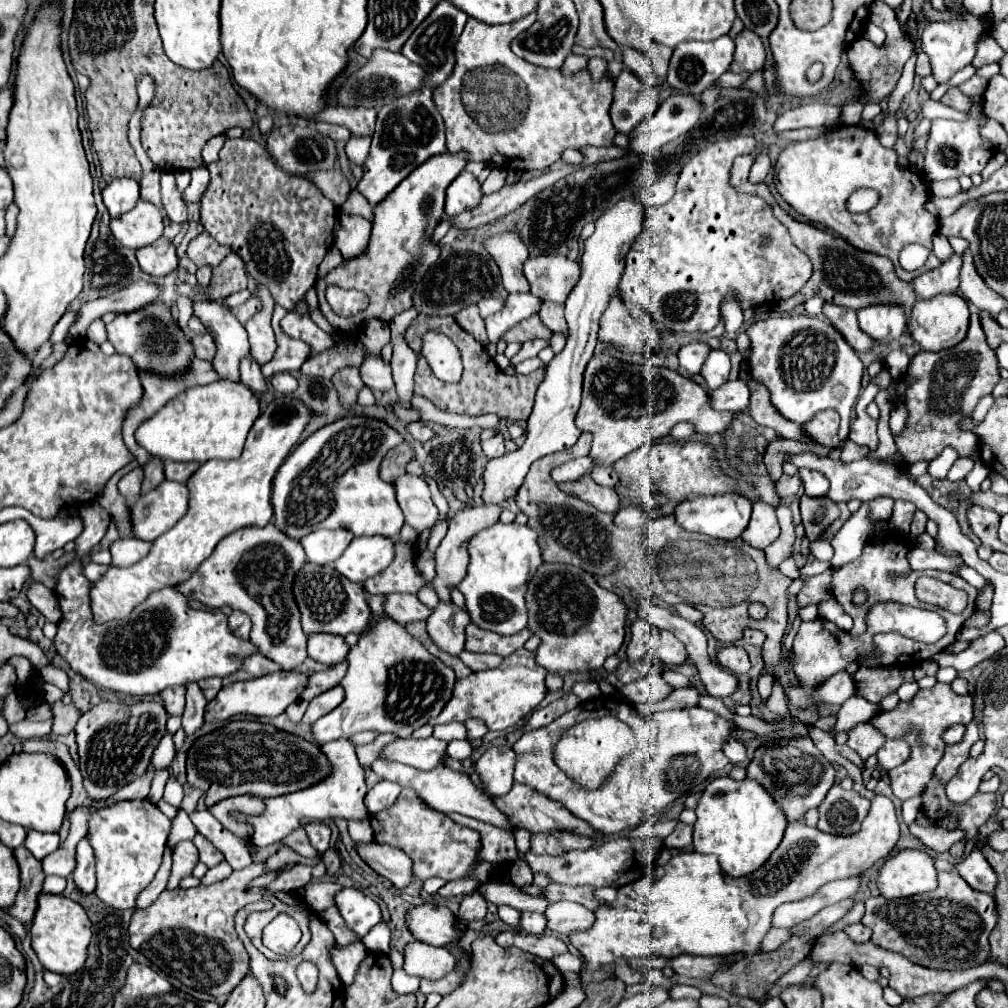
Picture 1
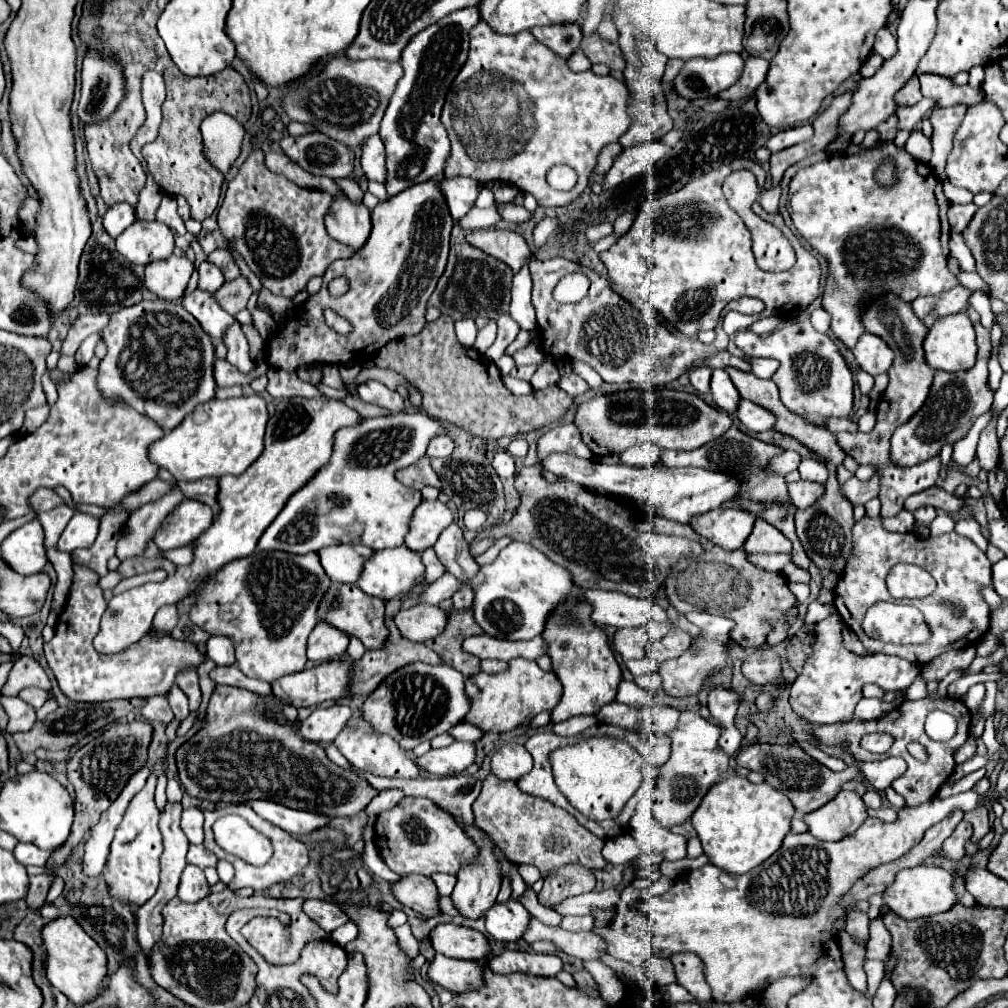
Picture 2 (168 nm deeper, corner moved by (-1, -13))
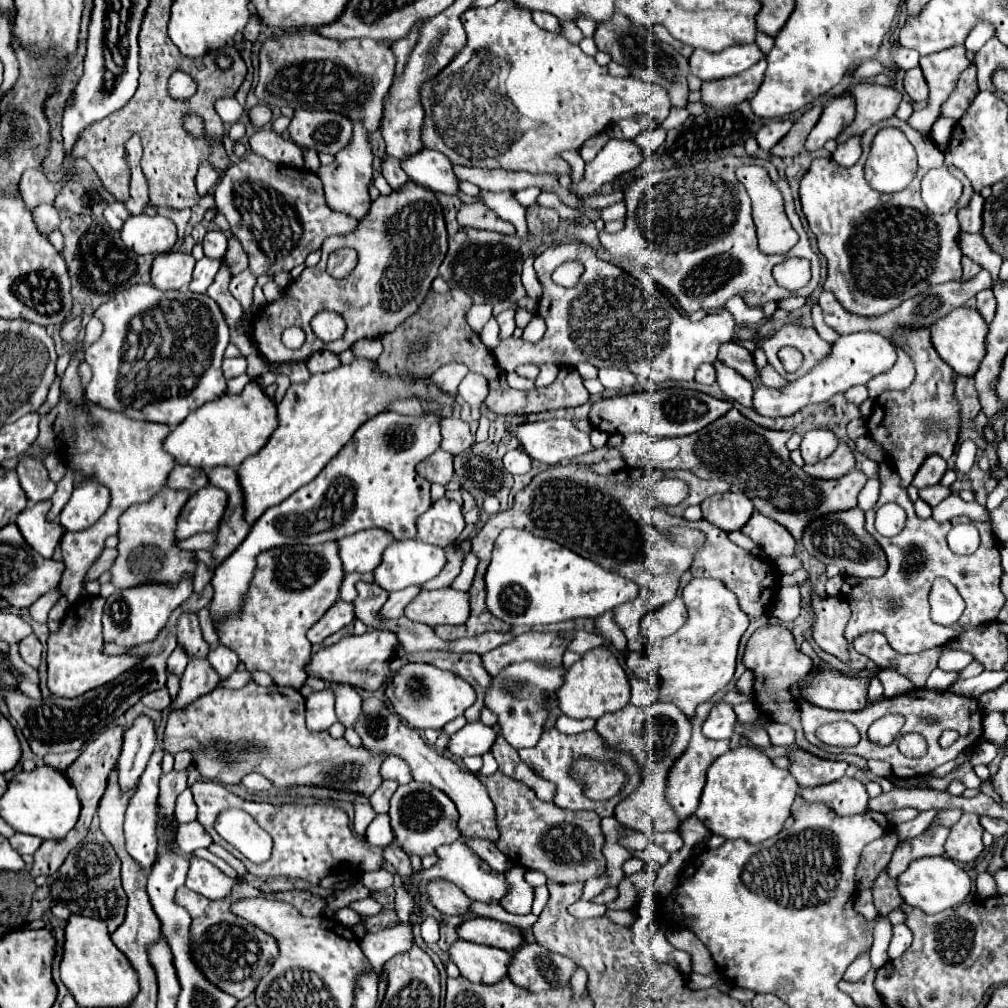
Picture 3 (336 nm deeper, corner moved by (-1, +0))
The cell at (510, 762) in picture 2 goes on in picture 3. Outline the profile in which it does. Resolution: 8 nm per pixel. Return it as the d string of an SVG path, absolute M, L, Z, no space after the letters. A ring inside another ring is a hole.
M525 661L525 663L509 665L509 669L503 669L501 677L493 681L489 697L485 699L485 707L499 717L503 737L513 749L517 751L527 749L539 741L543 723L547 719L547 711L543 705L549 697L555 697L557 689L563 683L563 673L565 673L563 667L549 669L549 667L533 665L533 661Z

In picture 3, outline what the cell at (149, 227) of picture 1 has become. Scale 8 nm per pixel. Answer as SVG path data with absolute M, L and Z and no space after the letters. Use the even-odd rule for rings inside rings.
M131 215L121 229L121 239L137 255L161 255L173 249L177 227L171 219L161 215Z

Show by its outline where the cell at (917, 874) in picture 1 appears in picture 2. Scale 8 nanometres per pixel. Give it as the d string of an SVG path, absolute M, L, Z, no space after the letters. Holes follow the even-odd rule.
M927 864L901 870L897 874L895 882L885 890L883 900L891 908L891 912L895 912L897 916L901 916L905 920L917 920L917 918L941 914L945 910L951 910L953 904L959 902L955 890L953 890L953 874L939 866L927 866Z

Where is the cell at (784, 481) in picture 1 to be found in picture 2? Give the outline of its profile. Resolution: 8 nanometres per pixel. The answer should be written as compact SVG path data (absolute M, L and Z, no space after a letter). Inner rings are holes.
M799 480L799 482L789 484L789 494L797 508L813 506L813 502L817 502L817 498L821 498L823 492L825 492L825 484L817 484L817 482Z

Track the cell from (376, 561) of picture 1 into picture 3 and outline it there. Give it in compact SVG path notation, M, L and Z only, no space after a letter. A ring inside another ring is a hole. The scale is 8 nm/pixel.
M405 539L405 541L393 541L383 551L383 561L373 573L375 583L391 593L433 579L443 569L443 565L445 565L445 551L441 547L423 543L421 539Z

